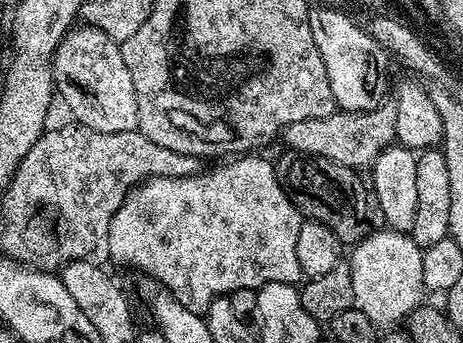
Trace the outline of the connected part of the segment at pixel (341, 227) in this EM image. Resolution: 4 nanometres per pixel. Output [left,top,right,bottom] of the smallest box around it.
[274,151,374,243]

